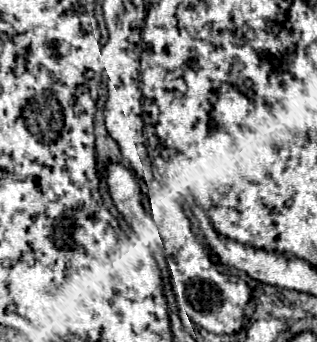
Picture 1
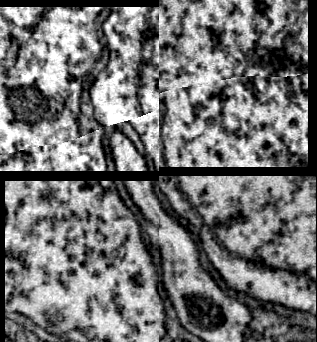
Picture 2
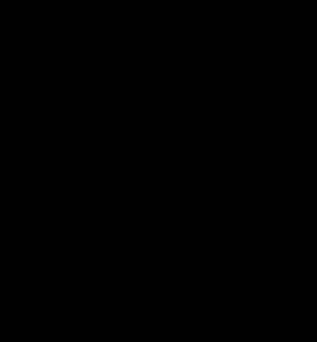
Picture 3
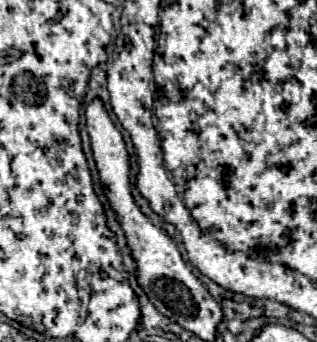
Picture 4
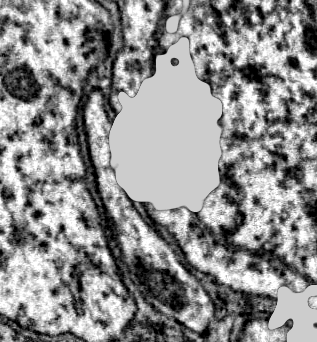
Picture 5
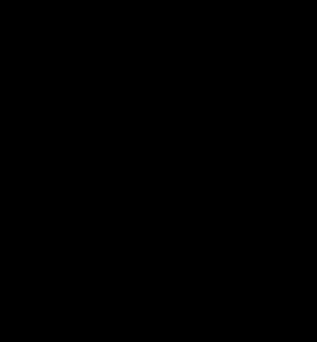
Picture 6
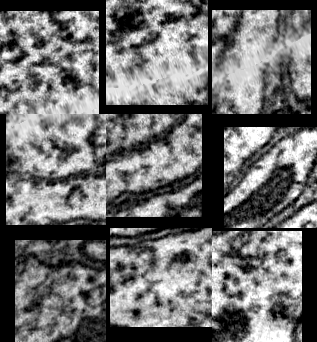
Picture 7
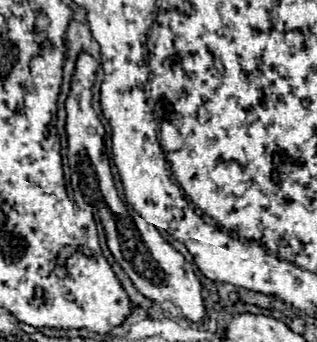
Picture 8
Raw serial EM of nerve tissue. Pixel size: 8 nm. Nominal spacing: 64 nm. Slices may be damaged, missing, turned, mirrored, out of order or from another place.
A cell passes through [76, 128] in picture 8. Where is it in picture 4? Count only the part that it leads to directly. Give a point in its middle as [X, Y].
[177, 293]

